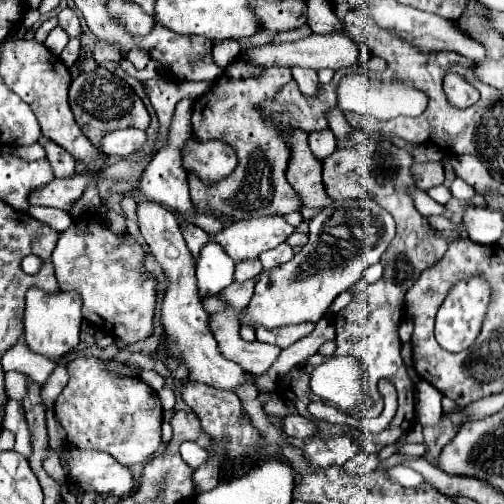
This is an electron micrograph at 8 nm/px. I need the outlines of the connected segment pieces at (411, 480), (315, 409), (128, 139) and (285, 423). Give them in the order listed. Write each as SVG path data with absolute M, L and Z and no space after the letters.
M396 466L396 468L390 468L386 470L386 476L392 480L392 482L398 482L402 486L418 486L422 480L422 476L410 468L404 468L404 466Z
M310 402L308 404L308 412L318 418L318 420L324 420L324 422L330 422L330 404L324 404L324 402Z
M124 128L114 130L102 138L102 148L106 154L118 154L118 156L132 156L140 152L146 144L146 132L138 128Z
M286 414L280 420L282 420L282 434L284 436L310 438L314 434L314 430L316 430L316 426L310 420L306 420L306 418L298 416L298 414Z

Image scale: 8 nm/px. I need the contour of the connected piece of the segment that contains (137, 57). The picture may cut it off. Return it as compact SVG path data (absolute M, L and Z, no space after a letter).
M132 48L132 50L126 54L126 58L128 58L138 70L146 68L146 64L148 64L148 60L150 60L150 56L148 56L144 50L138 50L138 48Z

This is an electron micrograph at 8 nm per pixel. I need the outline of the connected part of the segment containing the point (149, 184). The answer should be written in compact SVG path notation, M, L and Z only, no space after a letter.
M182 100L178 102L176 106L176 112L174 112L174 118L172 118L172 126L168 130L168 144L164 148L160 148L160 152L154 156L154 160L148 164L148 168L144 170L144 180L140 184L140 188L136 190L136 198L144 196L146 200L154 200L154 202L160 202L164 206L168 206L170 210L178 212L180 216L184 216L186 220L190 220L192 224L200 226L202 230L206 230L208 234L218 234L224 224L210 216L210 214L202 214L202 212L196 212L194 210L194 204L190 200L190 194L188 194L188 182L186 182L186 170L182 166L182 148L186 146L188 138L190 138L190 114L192 114L192 100Z

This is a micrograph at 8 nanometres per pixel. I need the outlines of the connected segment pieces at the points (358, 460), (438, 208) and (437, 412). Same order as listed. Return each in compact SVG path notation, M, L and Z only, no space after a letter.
M356 454L344 464L344 470L350 474L370 474L376 468L378 468L376 454Z
M414 188L414 190L410 190L410 196L412 196L412 200L414 200L416 210L418 210L422 216L432 216L432 214L442 216L442 214L446 214L446 208L444 208L442 204L434 202L426 192Z
M420 380L416 384L416 394L418 394L418 400L416 400L416 420L418 420L418 424L438 428L440 422L442 422L442 416L444 416L442 406L440 406L442 394L424 380Z

